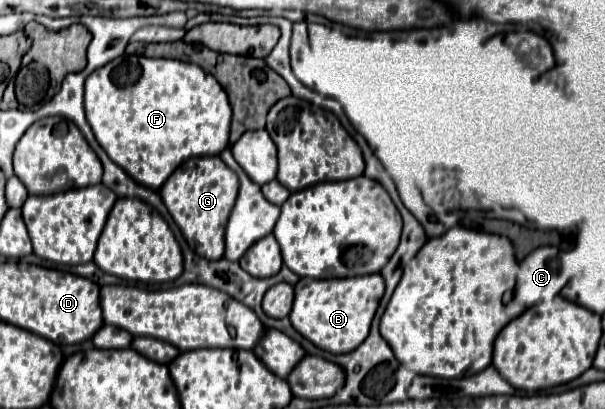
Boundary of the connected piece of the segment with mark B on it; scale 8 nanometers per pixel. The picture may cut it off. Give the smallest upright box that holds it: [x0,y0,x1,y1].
[290,273,384,353]

